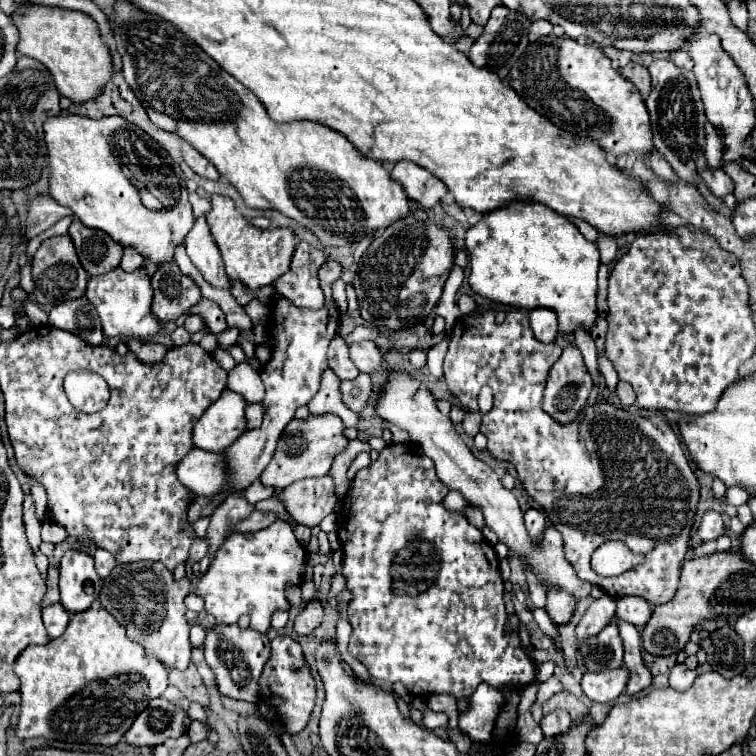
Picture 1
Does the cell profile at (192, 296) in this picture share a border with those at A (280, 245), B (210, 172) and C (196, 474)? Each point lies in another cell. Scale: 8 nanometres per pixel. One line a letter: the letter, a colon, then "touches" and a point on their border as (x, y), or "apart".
A: apart
B: apart
C: apart

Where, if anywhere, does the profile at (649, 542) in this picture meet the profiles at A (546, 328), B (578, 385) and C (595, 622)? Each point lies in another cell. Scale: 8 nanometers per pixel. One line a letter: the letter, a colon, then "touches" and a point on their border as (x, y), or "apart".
A: touches (533, 333)
B: touches (542, 398)
C: touches (610, 595)

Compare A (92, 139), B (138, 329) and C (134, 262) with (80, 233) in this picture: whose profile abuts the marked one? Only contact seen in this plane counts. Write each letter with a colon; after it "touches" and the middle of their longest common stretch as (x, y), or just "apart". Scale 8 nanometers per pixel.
A: touches (99, 230)
B: touches (105, 273)
C: touches (121, 257)

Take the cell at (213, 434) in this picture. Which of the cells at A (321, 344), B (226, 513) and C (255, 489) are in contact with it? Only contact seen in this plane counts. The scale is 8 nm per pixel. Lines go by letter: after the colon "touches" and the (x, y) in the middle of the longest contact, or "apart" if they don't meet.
A: touches (233, 441)
B: apart
C: apart

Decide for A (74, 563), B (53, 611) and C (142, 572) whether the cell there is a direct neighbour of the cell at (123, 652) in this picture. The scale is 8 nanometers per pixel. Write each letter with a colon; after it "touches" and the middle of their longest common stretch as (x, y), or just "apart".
A: touches (84, 609)
B: touches (64, 630)
C: touches (131, 636)

